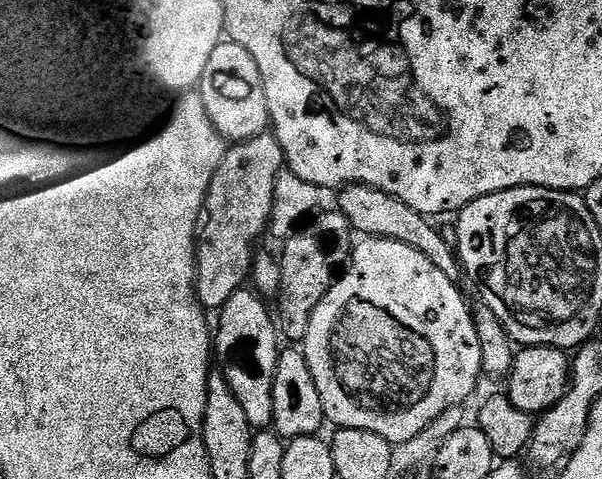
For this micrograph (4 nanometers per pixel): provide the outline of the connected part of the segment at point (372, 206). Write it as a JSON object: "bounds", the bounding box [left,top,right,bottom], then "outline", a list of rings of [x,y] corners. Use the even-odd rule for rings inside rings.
{"bounds":[337,185,464,283],"outline":[[[347,185],[337,194],[337,197],[337,212],[346,216],[350,228],[355,234],[362,233],[358,235],[363,238],[383,237],[404,243],[408,247],[420,251],[420,255],[424,255],[424,259],[436,263],[436,267],[440,267],[440,271],[444,271],[444,275],[448,275],[448,279],[452,279],[455,283],[463,280],[464,270],[458,260],[455,246],[451,242],[449,245],[442,238],[441,231],[430,222],[433,220],[427,219],[412,207],[408,207],[408,203],[367,185]]]}

